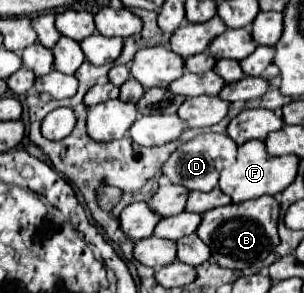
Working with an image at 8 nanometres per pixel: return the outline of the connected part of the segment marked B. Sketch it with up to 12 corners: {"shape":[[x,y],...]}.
{"shape":[[274,196],[208,210],[198,234],[222,268],[278,246]]}

